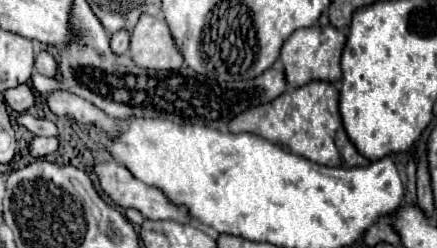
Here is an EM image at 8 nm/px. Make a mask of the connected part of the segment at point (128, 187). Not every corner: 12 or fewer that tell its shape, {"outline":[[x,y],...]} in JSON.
{"outline":[[93,162],[103,192],[121,208],[149,220],[189,222],[123,164]]}

